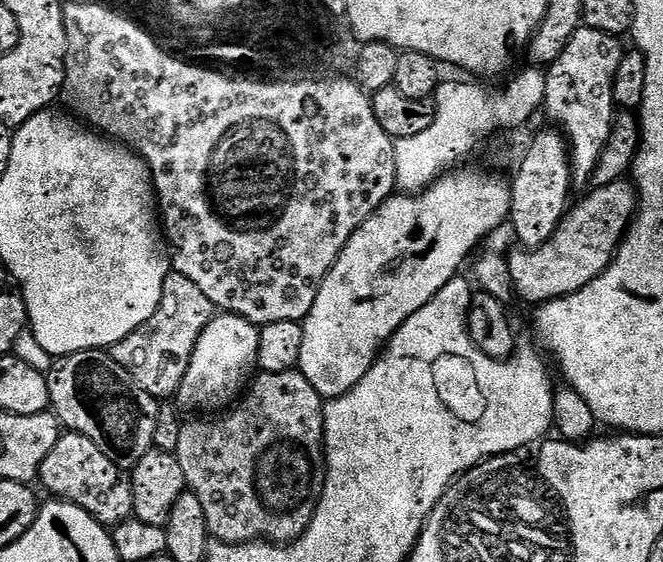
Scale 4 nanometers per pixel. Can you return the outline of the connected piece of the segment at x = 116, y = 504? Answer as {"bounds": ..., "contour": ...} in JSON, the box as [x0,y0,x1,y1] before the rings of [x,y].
{"bounds":[38,430,133,526],"contour":[[[68,430],[61,435],[54,450],[46,454],[46,462],[42,462],[38,480],[52,491],[53,497],[85,508],[105,526],[121,524],[133,515],[129,477],[95,442],[80,432]]]}

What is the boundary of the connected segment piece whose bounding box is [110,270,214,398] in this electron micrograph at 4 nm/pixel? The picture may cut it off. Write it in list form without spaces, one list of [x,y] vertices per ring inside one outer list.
[[[173,270],[164,280],[162,302],[156,313],[125,340],[112,345],[110,355],[142,390],[157,398],[175,397],[190,366],[194,346],[198,346],[198,338],[212,321],[213,315],[214,305],[210,298],[206,298],[206,294],[202,294],[190,278]]]

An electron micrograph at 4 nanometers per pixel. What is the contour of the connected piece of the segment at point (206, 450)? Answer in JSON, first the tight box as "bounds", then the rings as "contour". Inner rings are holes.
{"bounds":[174,370,325,546],"contour":[[[299,370],[261,371],[259,375],[225,420],[212,425],[208,421],[211,419],[200,418],[204,420],[186,425],[176,440],[174,454],[182,466],[185,485],[202,502],[202,510],[206,510],[209,533],[219,543],[271,542],[287,546],[310,526],[324,489],[325,401]]]}

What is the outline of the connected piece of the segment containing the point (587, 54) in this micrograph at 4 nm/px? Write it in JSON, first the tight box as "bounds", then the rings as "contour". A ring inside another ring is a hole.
{"bounds":[542,26,625,185],"contour":[[[581,26],[574,38],[566,42],[566,50],[562,50],[560,57],[546,68],[546,94],[542,112],[556,123],[553,125],[563,132],[568,141],[572,178],[577,185],[595,177],[606,142],[610,142],[610,130],[618,115],[614,78],[625,54],[620,44],[617,37],[602,30]]]}

